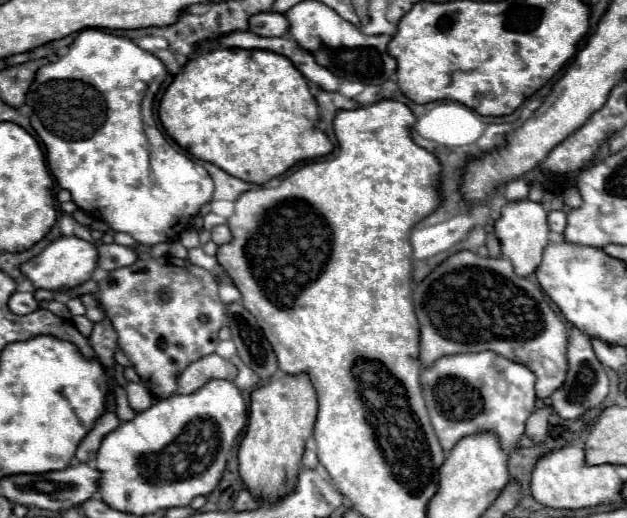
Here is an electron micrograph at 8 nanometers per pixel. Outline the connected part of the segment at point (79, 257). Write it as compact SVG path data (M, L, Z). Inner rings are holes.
M61 236L53 240L41 254L25 262L21 266L21 272L35 284L35 288L61 292L61 290L77 288L83 282L87 282L95 268L97 268L97 248L91 242L81 240L77 236Z

